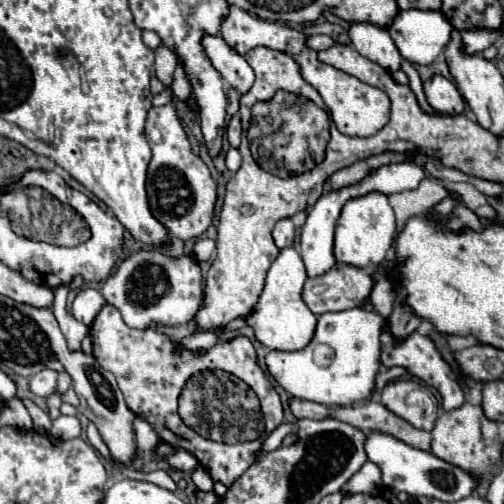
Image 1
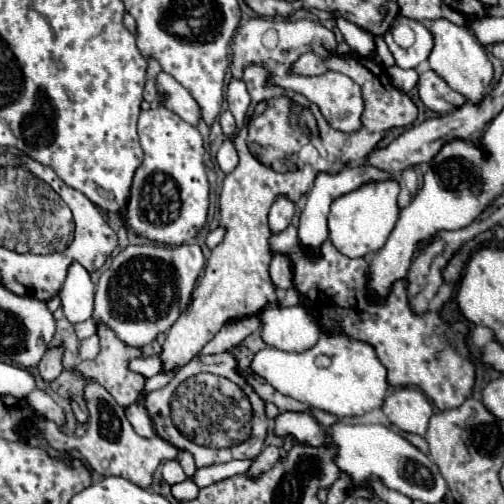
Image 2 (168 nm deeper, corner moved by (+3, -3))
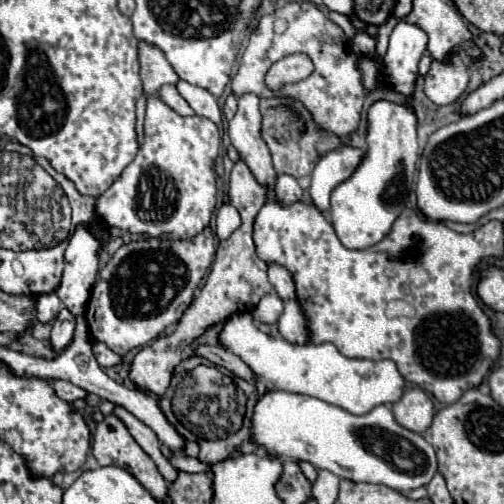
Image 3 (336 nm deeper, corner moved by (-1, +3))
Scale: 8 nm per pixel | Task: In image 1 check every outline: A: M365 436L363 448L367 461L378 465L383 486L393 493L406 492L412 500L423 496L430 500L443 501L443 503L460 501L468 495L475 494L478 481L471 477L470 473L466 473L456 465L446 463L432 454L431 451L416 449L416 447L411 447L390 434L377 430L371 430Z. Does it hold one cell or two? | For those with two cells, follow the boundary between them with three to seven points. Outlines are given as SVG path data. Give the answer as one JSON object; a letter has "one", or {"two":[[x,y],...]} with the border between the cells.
{"A":"one"}

